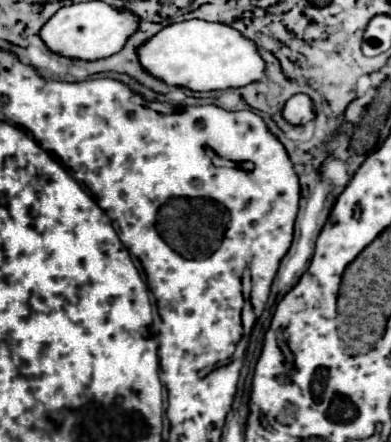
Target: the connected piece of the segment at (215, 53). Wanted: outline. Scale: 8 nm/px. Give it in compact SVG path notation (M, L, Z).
M201 19L167 25L149 41L137 47L137 57L141 67L155 79L191 91L243 87L263 77L265 71L263 59L249 39L239 35L233 27L223 23L207 23Z

